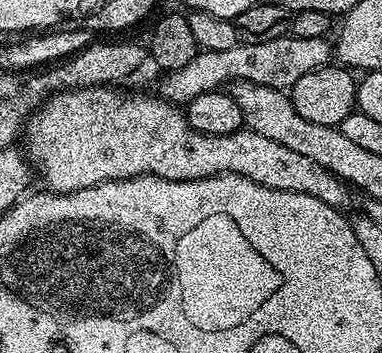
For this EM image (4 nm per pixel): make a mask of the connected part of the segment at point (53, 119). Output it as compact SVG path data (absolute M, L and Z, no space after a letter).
M108 85L60 91L52 94L38 108L39 140L32 145L29 159L34 170L43 174L43 179L51 186L48 188L52 192L68 195L74 191L89 189L93 185L113 183L116 179L135 179L138 175L155 175L158 179L169 181L208 179L210 175L240 175L269 189L305 193L318 203L336 209L344 209L343 207L350 205L352 192L348 184L321 169L321 165L317 165L317 161L310 157L296 153L294 149L289 149L270 137L261 137L261 133L246 129L224 135L197 133L197 129L189 125L186 114L176 104L167 102L155 93L142 95L139 91L122 91L123 89L119 85Z

